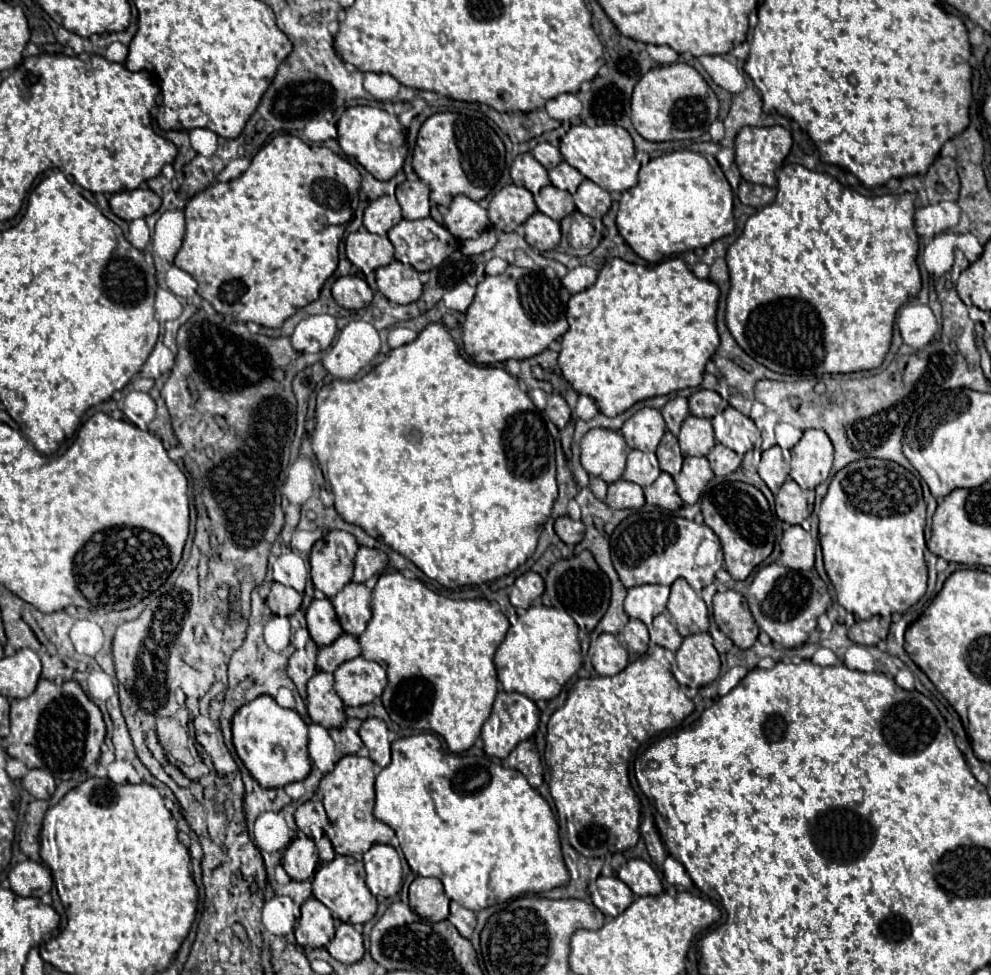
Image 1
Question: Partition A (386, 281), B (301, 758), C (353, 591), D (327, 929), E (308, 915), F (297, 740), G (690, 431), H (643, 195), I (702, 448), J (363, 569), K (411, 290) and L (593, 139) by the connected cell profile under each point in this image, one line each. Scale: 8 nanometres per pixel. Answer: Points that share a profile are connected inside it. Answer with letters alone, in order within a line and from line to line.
A K
B F
C
D E
G I
H
J
L

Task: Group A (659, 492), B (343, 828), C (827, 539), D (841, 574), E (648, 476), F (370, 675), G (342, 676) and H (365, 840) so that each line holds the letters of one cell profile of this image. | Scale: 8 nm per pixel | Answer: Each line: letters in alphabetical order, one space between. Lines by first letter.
A
B H
C D
E
F G

